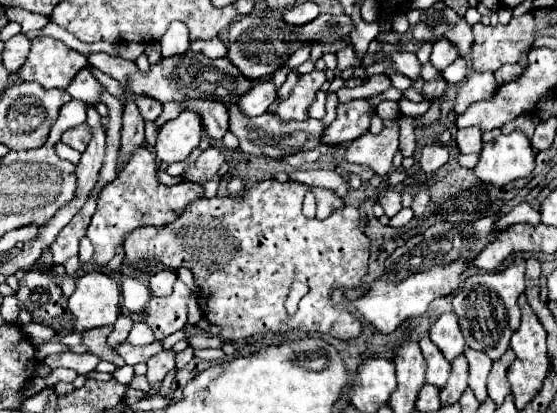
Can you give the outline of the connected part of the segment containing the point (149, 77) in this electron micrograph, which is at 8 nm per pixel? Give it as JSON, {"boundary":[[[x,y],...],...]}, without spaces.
{"boundary":[[[185,52],[183,56],[171,56],[163,58],[161,62],[153,64],[147,72],[141,72],[135,62],[113,58],[107,54],[93,54],[89,58],[91,66],[99,68],[101,72],[109,74],[111,78],[119,80],[123,86],[127,86],[137,96],[147,96],[159,102],[171,102],[171,100],[191,100],[191,98],[203,98],[203,100],[215,100],[223,104],[237,102],[255,82],[247,80],[227,58],[205,58],[203,54]]]}

